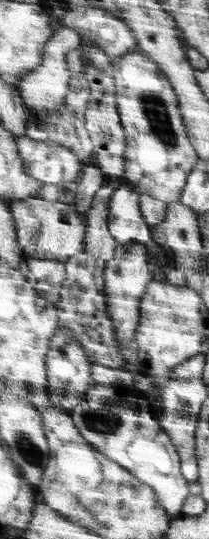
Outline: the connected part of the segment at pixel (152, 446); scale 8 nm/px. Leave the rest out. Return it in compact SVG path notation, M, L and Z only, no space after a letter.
M99 384L90 390L87 394L87 402L75 408L73 414L75 414L75 422L79 430L83 430L83 436L91 444L95 444L97 450L101 450L105 456L133 472L135 477L139 477L139 480L145 484L151 485L158 494L158 501L168 510L170 516L175 516L175 521L183 515L187 499L192 495L191 481L182 472L182 458L174 439L164 429L161 421L156 418L153 406L146 394L140 395L131 387Z

